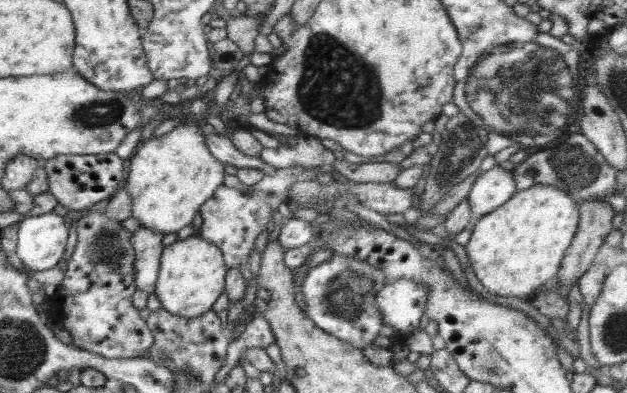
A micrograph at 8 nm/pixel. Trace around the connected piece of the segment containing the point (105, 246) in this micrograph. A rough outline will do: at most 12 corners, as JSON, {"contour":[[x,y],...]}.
{"contour":[[77,214],[50,298],[73,344],[108,359],[154,343],[132,303],[134,232]]}

